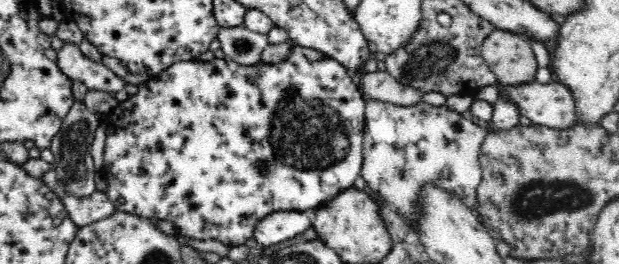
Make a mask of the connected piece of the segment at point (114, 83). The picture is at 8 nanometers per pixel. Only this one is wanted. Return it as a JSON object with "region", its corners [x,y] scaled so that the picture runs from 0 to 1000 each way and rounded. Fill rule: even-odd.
{"region":[[[103,163],[92,197],[90,242],[115,307],[132,311],[142,341],[183,360],[184,348],[200,345],[205,318],[200,295],[186,284],[168,242],[139,216],[126,167]]]}

